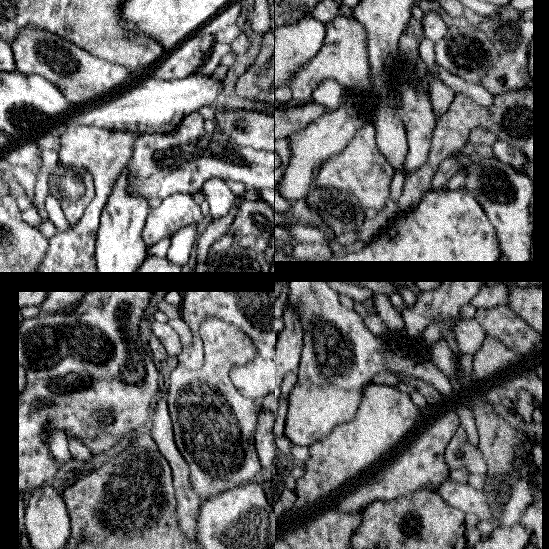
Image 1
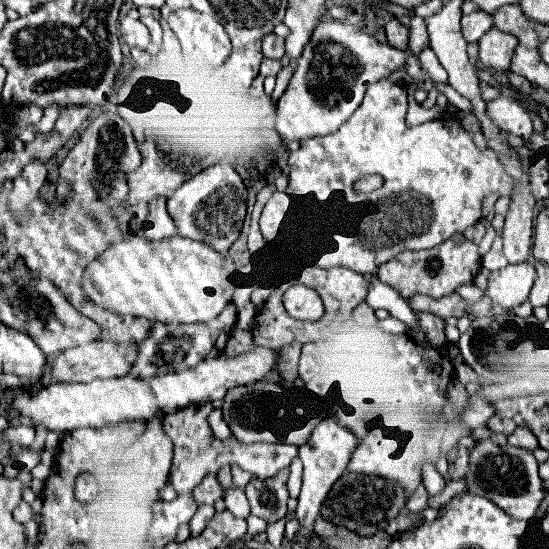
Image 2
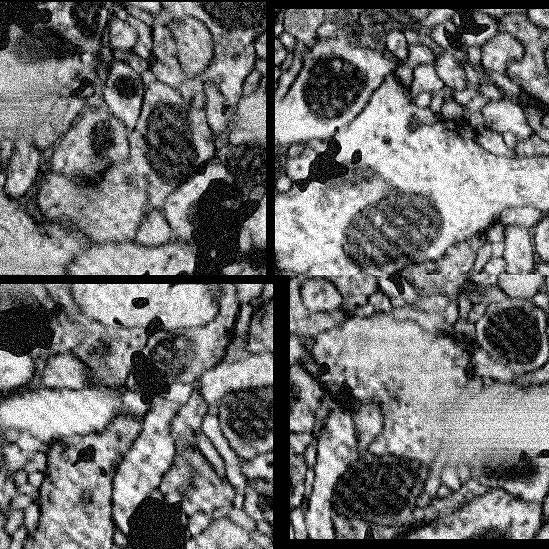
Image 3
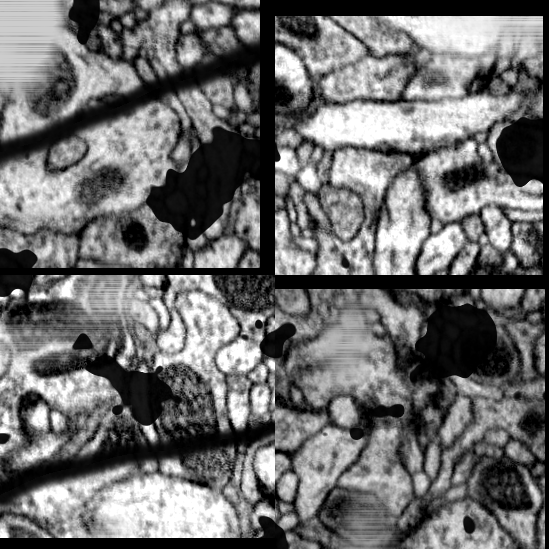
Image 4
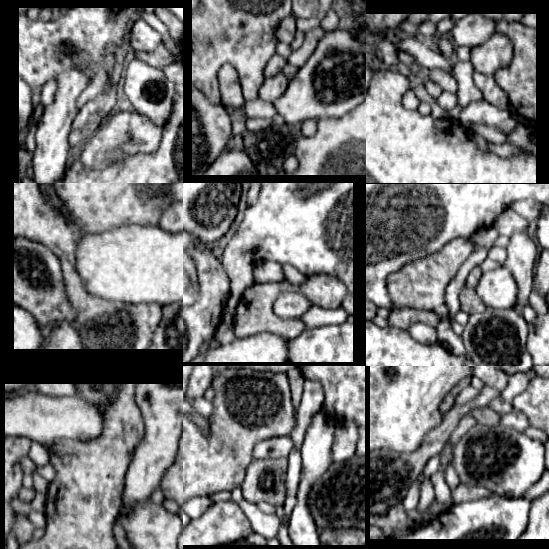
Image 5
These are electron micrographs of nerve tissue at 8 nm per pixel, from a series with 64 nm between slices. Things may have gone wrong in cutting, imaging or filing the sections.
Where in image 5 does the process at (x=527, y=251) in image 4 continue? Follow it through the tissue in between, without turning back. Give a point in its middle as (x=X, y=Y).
(x=265, y=480)

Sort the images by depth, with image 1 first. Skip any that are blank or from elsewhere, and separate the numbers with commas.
1, 4, 2, 3, 5

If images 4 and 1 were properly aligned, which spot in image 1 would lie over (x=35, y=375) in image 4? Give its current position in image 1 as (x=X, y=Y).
(x=53, y=394)

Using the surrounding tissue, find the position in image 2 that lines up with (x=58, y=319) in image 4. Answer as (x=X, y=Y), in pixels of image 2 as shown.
(x=53, y=40)

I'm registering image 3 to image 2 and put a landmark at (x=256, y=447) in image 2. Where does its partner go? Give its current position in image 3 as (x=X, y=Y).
(x=254, y=456)

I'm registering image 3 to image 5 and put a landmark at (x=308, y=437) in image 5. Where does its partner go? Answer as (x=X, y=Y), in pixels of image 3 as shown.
(x=325, y=431)

